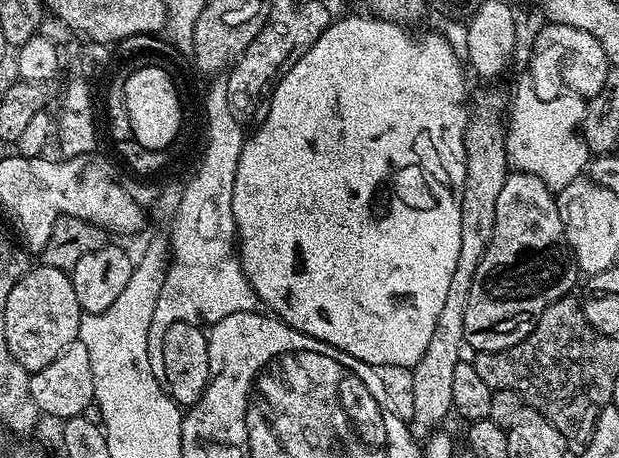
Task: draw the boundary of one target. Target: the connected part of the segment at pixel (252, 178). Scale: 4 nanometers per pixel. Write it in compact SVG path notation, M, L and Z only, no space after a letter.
M361 18L365 19L330 22L319 41L315 41L307 54L278 81L264 121L241 145L231 197L233 225L239 240L241 270L258 300L266 303L270 307L268 310L282 323L339 349L342 356L361 365L370 363L374 368L403 365L412 369L423 357L431 333L435 333L435 321L439 321L439 312L443 310L443 300L447 298L447 288L455 273L455 261L459 261L461 205L455 191L441 180L445 175L441 154L445 151L445 139L453 151L460 152L463 147L467 122L465 77L459 71L453 49L440 33L432 33L416 43L406 28L382 19Z

